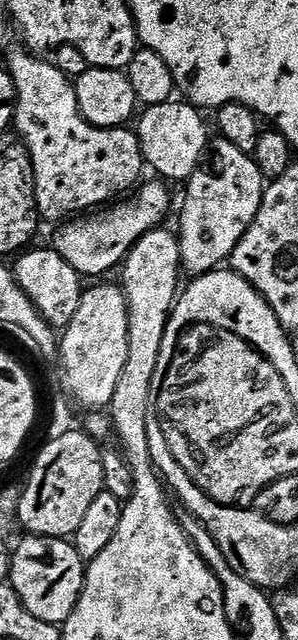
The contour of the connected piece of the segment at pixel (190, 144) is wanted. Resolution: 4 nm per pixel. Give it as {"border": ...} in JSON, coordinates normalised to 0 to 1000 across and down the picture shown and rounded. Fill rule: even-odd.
{"border":[[[577,156],[554,163],[490,167],[463,180],[460,208],[466,231],[480,238],[480,252],[503,264],[510,259],[537,272],[523,272],[537,280],[557,281],[564,286],[624,286],[641,270],[681,252],[681,242],[695,239],[701,208],[695,209],[691,188],[668,178],[678,177],[638,159]]]}

